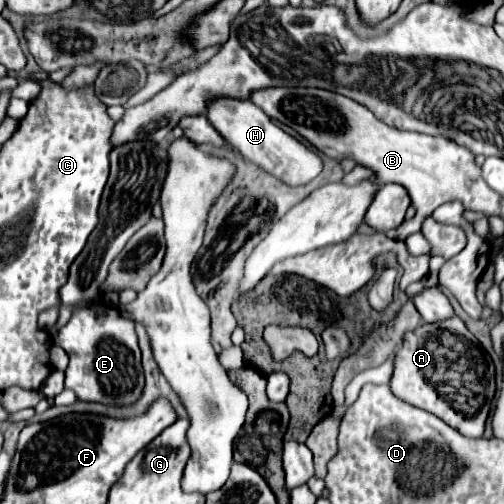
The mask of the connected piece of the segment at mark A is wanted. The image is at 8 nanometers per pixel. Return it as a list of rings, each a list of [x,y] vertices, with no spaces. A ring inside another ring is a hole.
[[[459,317],[425,323],[403,339],[401,349],[395,355],[391,391],[399,399],[437,415],[465,437],[483,437],[497,391],[495,365],[479,339]],[[443,359],[455,361],[455,375],[453,367],[443,367]]]

